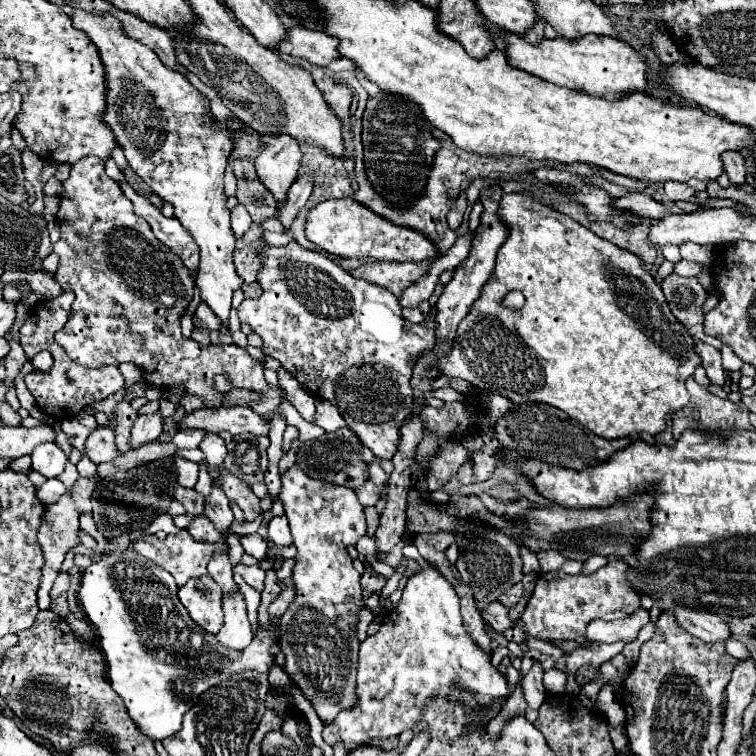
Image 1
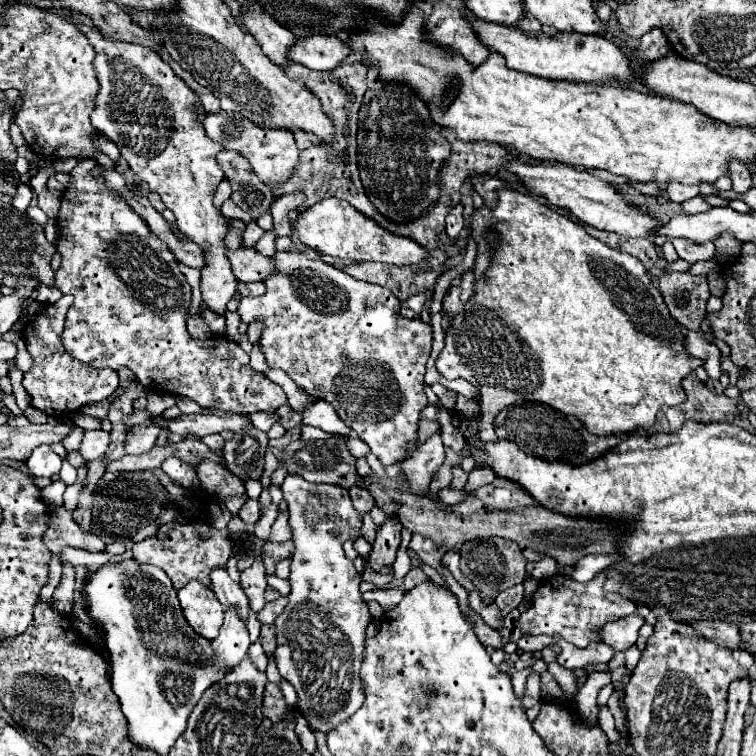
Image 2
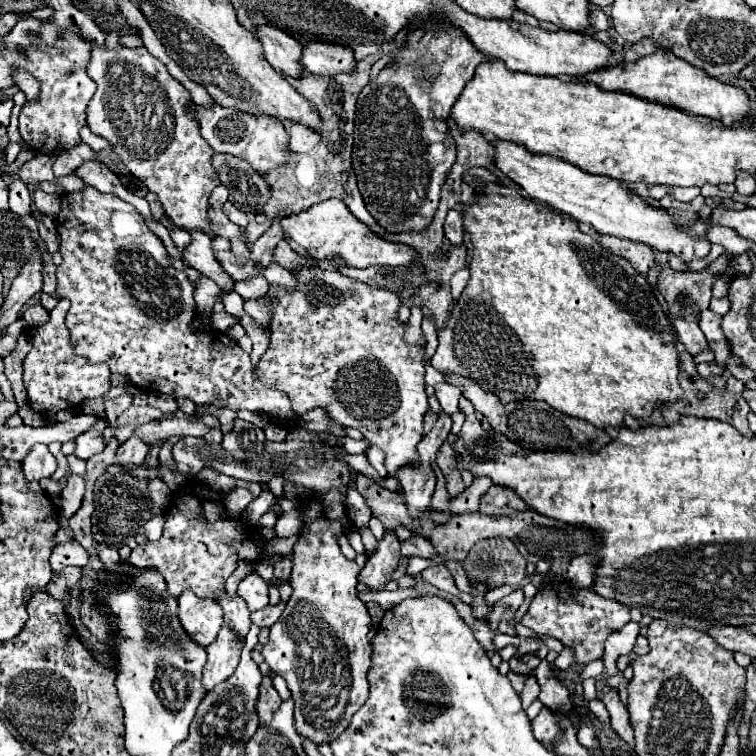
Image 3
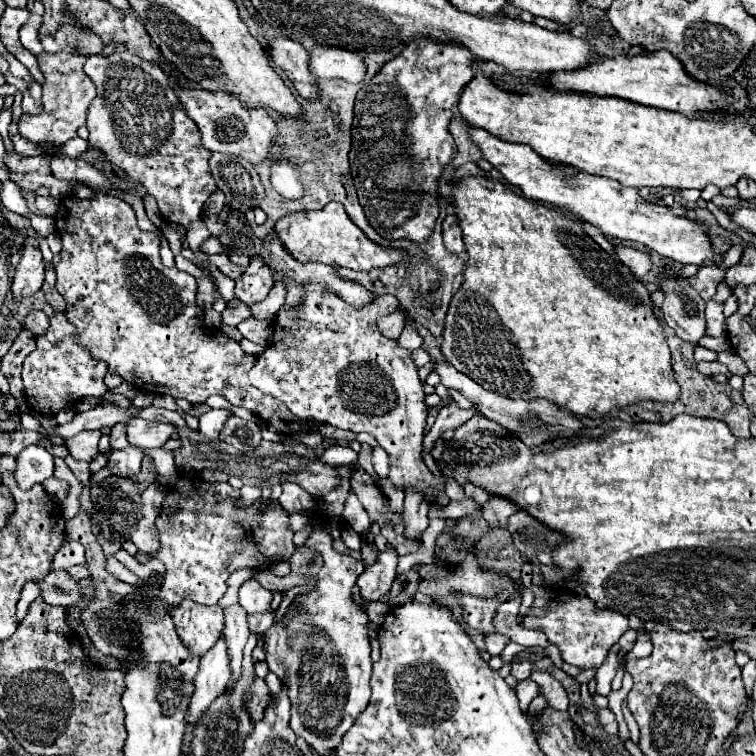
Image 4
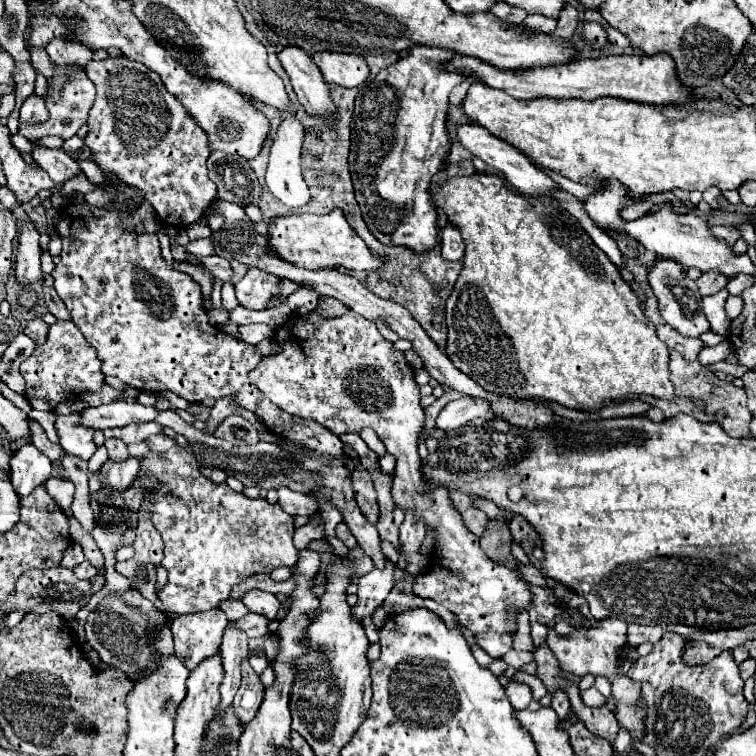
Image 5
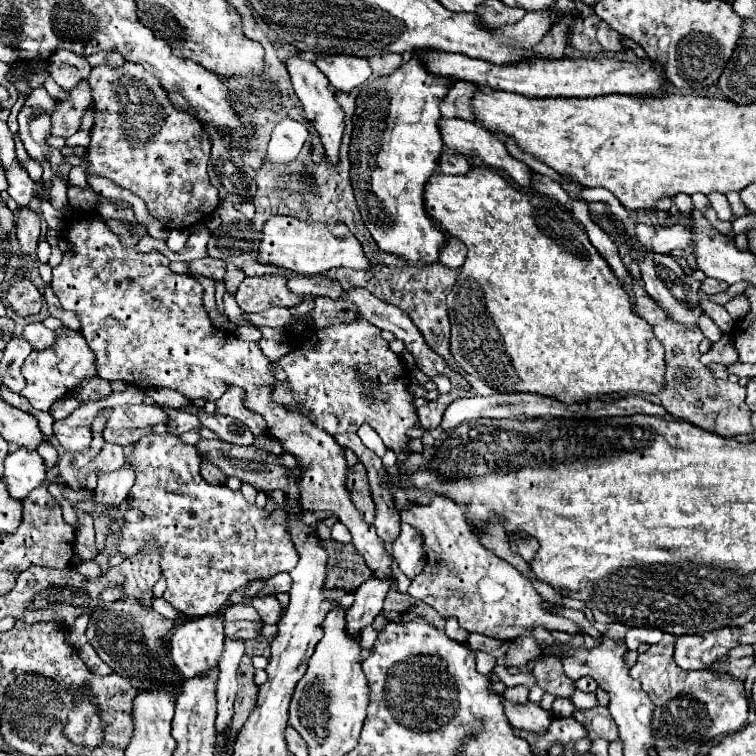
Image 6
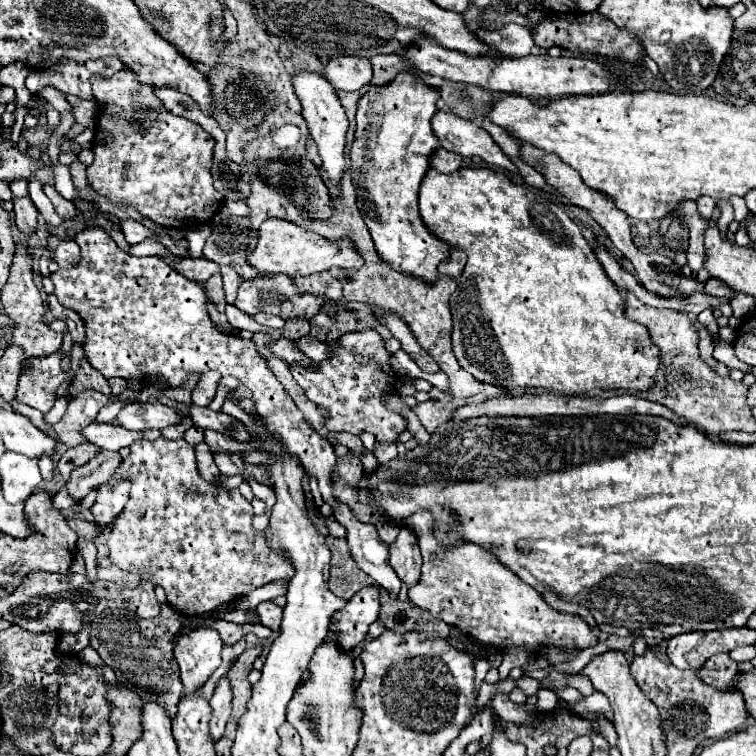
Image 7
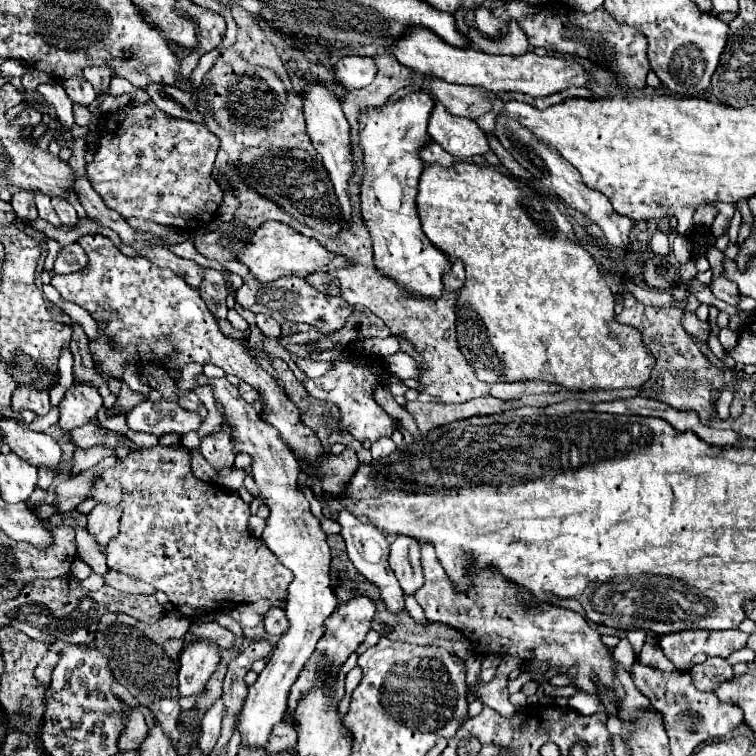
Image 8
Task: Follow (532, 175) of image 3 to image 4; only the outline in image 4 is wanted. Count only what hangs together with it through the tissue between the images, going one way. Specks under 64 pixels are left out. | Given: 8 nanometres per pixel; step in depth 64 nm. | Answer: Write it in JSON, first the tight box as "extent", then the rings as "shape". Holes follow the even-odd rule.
{"extent":[468,128,722,266],"shape":[[[470,128],[468,136],[480,148],[484,160],[488,160],[496,170],[500,170],[512,186],[520,188],[526,198],[570,210],[576,218],[594,224],[606,236],[634,240],[678,264],[704,266],[706,260],[722,264],[722,254],[716,254],[712,250],[712,242],[700,224],[688,220],[686,216],[672,214],[672,210],[666,206],[642,202],[640,196],[636,196],[636,190],[622,186],[618,180],[584,174],[570,166],[554,166],[536,156],[532,148],[524,144],[504,142],[480,128]]]}

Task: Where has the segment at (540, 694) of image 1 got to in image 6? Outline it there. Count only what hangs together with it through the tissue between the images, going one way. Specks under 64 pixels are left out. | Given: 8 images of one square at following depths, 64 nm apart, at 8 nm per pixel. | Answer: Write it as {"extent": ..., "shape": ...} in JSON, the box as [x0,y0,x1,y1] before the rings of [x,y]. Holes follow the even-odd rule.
{"extent":[504,686,528,704],"shape":[[[522,686],[508,688],[508,690],[504,692],[504,698],[510,700],[510,702],[514,702],[514,704],[524,704],[524,702],[528,702],[528,690],[522,688]]]}

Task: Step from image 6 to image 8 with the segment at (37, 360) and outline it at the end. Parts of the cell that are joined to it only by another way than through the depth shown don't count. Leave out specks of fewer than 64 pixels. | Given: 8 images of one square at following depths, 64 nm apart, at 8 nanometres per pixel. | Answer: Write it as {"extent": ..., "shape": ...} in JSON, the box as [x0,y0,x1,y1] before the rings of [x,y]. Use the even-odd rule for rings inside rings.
{"extent":[12,386,50,416],"shape":[[[20,386],[12,394],[12,412],[20,414],[22,410],[32,410],[38,416],[44,416],[50,412],[50,400],[48,400],[50,390],[34,390],[30,386]]]}

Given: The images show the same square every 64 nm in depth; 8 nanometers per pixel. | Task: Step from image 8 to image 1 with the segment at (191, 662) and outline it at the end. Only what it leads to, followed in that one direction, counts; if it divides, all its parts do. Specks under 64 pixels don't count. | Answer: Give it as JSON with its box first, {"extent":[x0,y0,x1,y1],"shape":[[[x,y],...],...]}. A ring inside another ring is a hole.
{"extent":[178,576,222,634],"shape":[[[210,576],[188,580],[178,590],[178,598],[188,610],[188,616],[208,634],[216,634],[222,624],[222,594],[220,586]]]}

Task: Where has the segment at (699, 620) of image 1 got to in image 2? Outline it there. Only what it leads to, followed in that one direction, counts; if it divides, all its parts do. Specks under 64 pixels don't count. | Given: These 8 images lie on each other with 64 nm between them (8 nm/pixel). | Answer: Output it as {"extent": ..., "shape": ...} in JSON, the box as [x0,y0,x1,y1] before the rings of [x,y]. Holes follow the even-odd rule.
{"extent":[692,622,748,650],"shape":[[[694,622],[692,628],[696,628],[704,638],[712,640],[714,644],[718,644],[722,648],[748,650],[736,624],[728,624],[728,622]]]}

